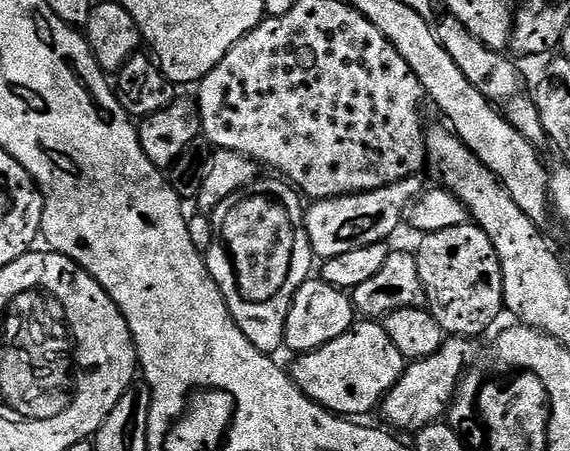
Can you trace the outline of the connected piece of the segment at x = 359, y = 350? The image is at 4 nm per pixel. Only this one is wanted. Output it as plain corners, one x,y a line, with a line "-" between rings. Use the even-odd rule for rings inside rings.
365,318
354,323
352,329
344,332
339,338
327,342
321,348
316,348
313,352
303,352
296,357
297,360
291,367
293,381
317,404
321,404
329,412
336,412
339,416
346,418
361,418
364,412
369,412
373,407
380,405
384,401
386,394
395,386
395,382
407,367
406,357
391,342
387,330
372,319

